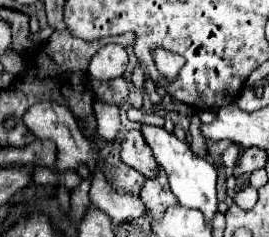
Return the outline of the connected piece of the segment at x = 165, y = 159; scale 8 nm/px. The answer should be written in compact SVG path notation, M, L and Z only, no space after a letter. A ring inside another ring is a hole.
M142 125L140 127L144 141L148 143L148 147L152 149L158 165L164 167L164 171L168 173L170 179L170 189L172 193L178 197L178 203L184 207L194 207L200 209L204 213L204 217L208 221L214 219L216 211L218 211L218 201L216 201L216 169L214 165L210 165L208 161L204 161L202 157L196 157L190 147L186 145L186 141L176 139L172 133L154 127L154 125Z

